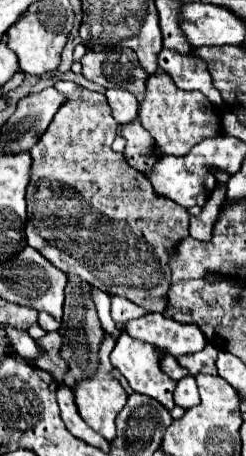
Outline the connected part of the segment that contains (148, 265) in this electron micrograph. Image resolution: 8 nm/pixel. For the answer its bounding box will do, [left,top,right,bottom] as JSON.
[27,81,189,311]

